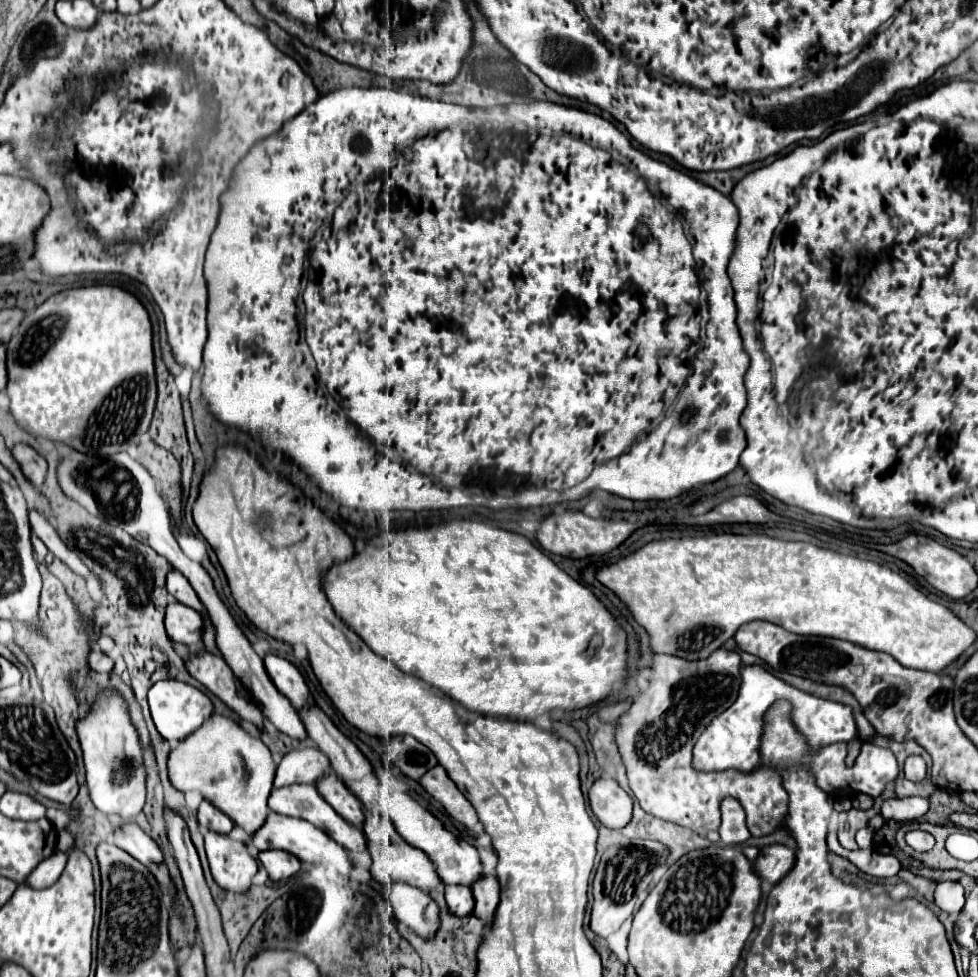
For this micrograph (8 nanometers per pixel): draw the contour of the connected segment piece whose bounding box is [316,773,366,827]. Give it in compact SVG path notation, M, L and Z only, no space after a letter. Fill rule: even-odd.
M326 775L324 779L320 779L320 783L316 783L320 795L332 805L332 809L336 813L340 813L348 823L362 827L366 821L366 813L362 803L358 801L358 797L342 783L340 777L336 775Z

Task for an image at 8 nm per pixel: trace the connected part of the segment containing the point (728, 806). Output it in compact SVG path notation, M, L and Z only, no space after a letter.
M726 798L721 803L720 841L724 845L736 847L748 841L752 835L744 823L744 809L734 798Z

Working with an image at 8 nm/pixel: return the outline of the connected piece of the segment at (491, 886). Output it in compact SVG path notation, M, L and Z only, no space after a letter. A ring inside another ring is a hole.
M482 875L480 879L476 879L476 883L472 883L472 895L474 895L474 901L476 901L476 907L474 907L474 915L478 919L482 919L486 925L492 923L492 915L498 907L498 895L500 895L500 889L498 889L498 881L496 877L492 875Z

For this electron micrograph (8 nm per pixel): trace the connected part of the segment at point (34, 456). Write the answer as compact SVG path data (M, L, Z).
M16 445L12 447L12 457L16 457L16 463L20 465L24 477L34 485L42 487L46 473L48 473L48 463L42 455L38 455L32 447L28 445Z

